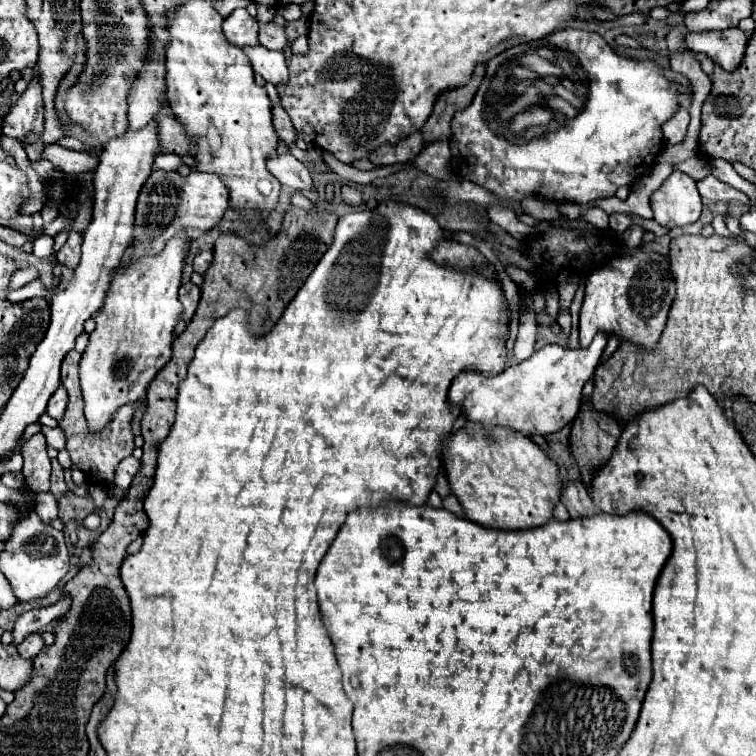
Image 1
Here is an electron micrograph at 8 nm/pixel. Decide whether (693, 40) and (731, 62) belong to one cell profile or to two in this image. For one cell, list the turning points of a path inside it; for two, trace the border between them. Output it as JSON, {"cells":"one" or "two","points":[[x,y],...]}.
{"cells":"one","points":[[727,52]]}

